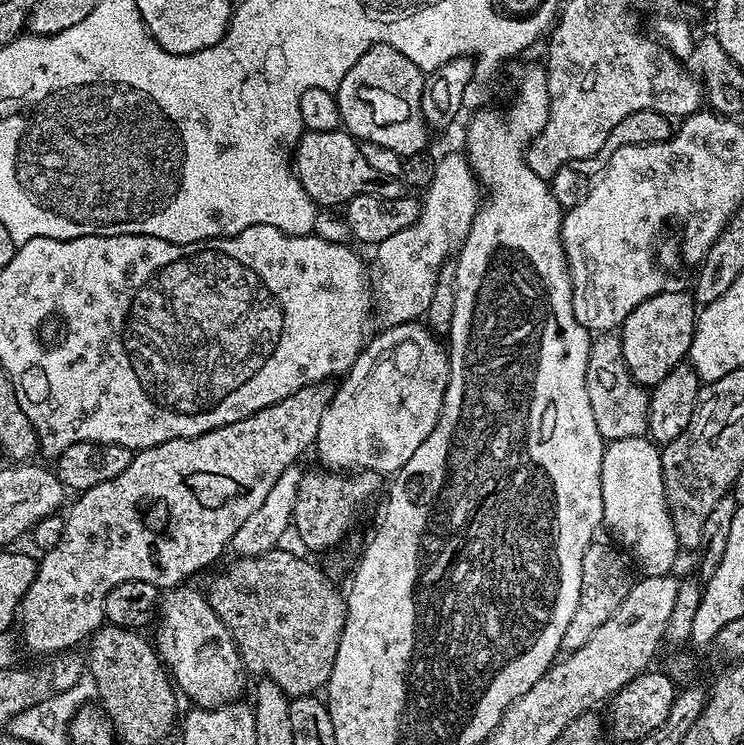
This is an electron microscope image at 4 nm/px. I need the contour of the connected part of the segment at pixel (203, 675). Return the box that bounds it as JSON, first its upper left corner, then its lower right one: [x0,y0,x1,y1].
[154,586,246,708]

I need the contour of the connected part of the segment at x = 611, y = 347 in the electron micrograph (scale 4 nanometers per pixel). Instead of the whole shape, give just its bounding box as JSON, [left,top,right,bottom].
[586,331,650,442]

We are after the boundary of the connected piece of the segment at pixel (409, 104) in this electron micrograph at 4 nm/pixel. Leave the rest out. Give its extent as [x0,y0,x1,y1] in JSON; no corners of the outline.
[334,44,430,158]

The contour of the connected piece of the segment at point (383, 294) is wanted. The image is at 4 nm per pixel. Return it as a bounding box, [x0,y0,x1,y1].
[370,151,481,328]

